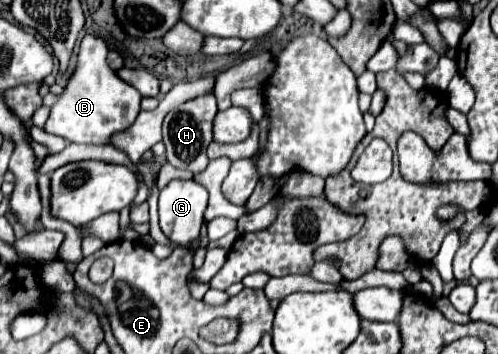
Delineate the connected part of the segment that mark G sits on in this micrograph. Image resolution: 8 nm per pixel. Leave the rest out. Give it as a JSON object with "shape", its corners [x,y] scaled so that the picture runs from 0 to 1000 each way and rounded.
{"shape":[[[347,506],[319,540],[323,653],[359,692],[376,692],[392,669],[400,669],[412,590],[416,534],[392,506]]]}

